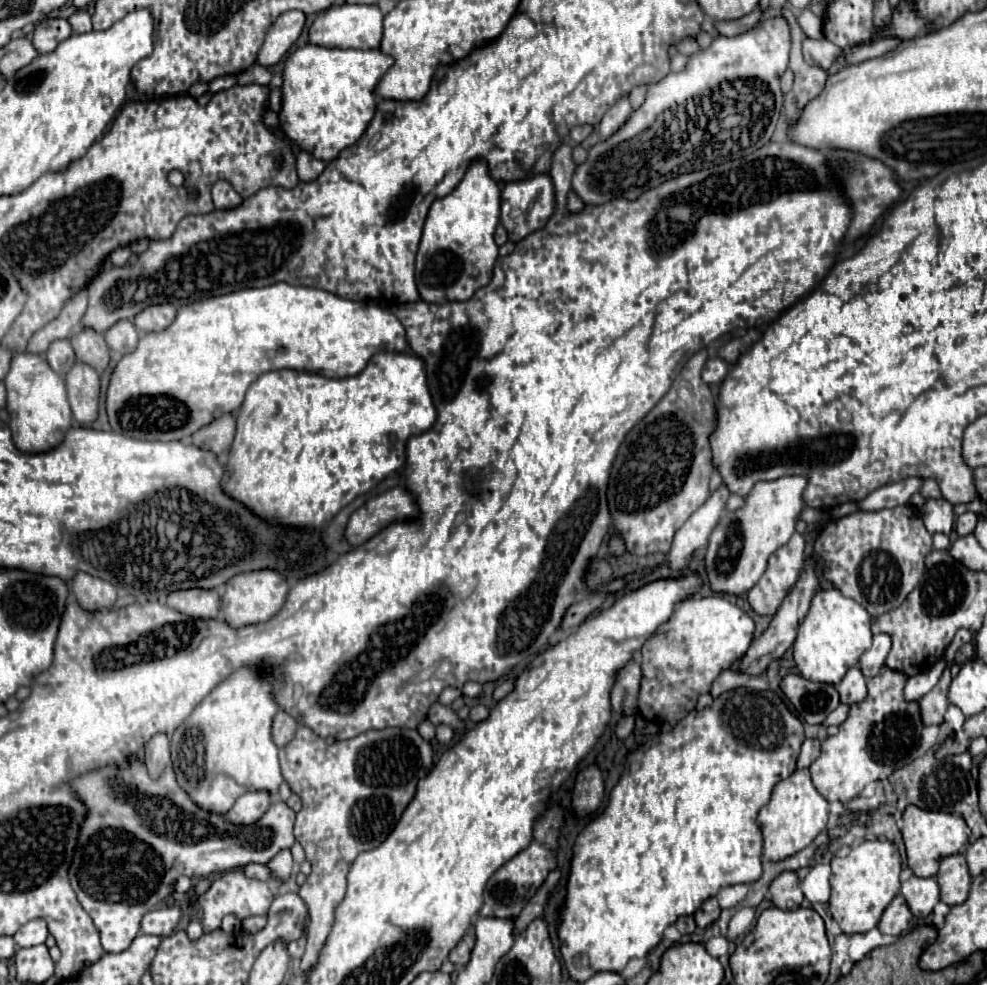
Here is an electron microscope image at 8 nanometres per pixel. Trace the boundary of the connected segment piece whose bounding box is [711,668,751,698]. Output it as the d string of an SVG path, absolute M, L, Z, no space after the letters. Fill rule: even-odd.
M729 668L727 672L721 672L721 674L719 674L719 678L715 680L715 684L713 684L713 688L711 688L711 694L717 698L719 694L723 694L723 692L727 692L727 690L733 690L733 688L743 686L749 678L751 678L751 676L745 674L745 672L741 672L739 668L735 668L735 670Z

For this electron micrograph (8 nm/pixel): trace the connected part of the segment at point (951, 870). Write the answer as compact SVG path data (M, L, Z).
M953 854L941 860L941 868L937 872L937 884L941 890L941 902L955 906L967 900L971 876L963 854Z

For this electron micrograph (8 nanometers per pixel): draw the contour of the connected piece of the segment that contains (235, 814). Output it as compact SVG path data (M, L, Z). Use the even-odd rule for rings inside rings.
M247 792L233 804L233 808L225 816L233 824L253 824L265 814L271 802L273 796L269 792Z

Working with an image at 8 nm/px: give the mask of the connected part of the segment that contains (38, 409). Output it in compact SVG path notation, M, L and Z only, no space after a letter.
M17 352L13 354L9 372L5 376L5 388L7 388L9 428L15 446L21 452L45 452L47 448L55 448L55 444L63 440L67 428L73 422L71 408L67 404L67 390L63 384L63 376L47 364L45 356L31 352Z

